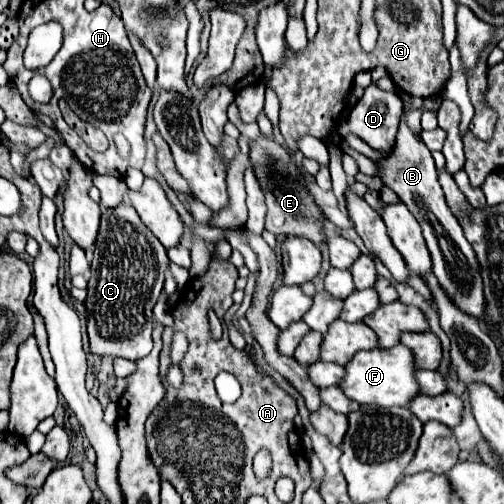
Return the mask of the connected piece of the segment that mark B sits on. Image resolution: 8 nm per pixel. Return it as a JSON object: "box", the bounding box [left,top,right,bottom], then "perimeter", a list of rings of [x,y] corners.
{"box":[379,116,485,320],"perimeter":[[[405,116],[401,120],[401,128],[397,132],[397,146],[395,146],[393,156],[389,156],[389,160],[379,162],[379,166],[381,166],[381,174],[379,174],[381,180],[399,196],[401,202],[405,202],[409,212],[421,224],[427,248],[431,252],[433,272],[435,272],[439,284],[443,286],[443,290],[463,312],[483,320],[485,298],[483,298],[483,282],[481,282],[475,252],[473,252],[471,244],[465,240],[457,218],[453,216],[453,212],[449,210],[449,206],[445,202],[445,194],[437,180],[437,170],[435,170],[431,152],[411,132],[411,128],[405,122]]]}

